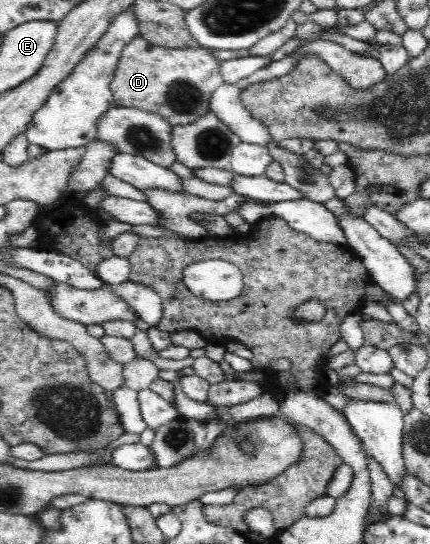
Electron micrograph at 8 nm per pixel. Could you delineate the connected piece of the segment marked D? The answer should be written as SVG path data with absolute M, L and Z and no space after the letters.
M140 34L132 38L121 53L121 60L114 71L111 91L119 107L133 107L160 114L173 127L196 122L201 116L210 112L212 95L224 84L220 74L222 60L216 58L211 49L198 47L165 47L151 44Z

